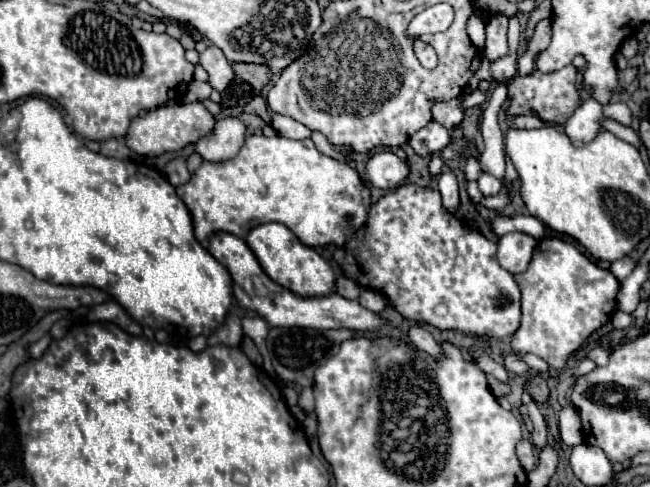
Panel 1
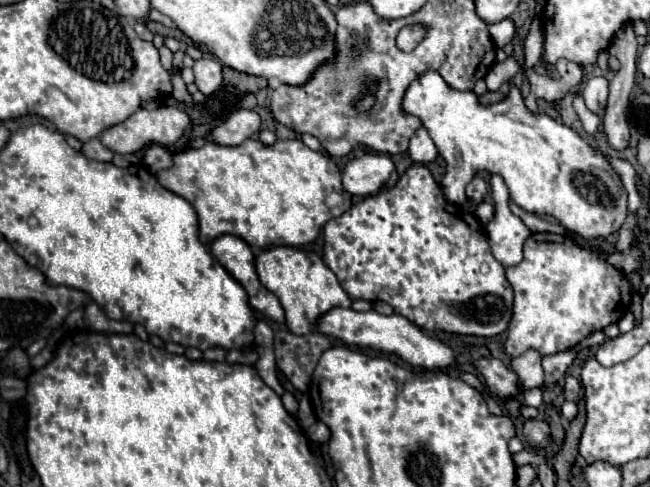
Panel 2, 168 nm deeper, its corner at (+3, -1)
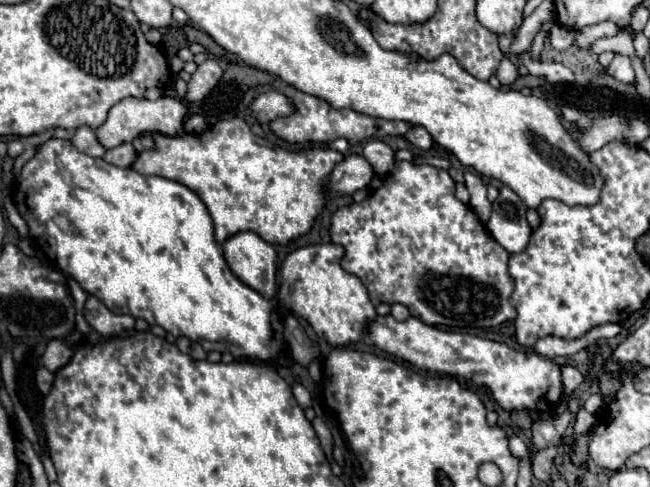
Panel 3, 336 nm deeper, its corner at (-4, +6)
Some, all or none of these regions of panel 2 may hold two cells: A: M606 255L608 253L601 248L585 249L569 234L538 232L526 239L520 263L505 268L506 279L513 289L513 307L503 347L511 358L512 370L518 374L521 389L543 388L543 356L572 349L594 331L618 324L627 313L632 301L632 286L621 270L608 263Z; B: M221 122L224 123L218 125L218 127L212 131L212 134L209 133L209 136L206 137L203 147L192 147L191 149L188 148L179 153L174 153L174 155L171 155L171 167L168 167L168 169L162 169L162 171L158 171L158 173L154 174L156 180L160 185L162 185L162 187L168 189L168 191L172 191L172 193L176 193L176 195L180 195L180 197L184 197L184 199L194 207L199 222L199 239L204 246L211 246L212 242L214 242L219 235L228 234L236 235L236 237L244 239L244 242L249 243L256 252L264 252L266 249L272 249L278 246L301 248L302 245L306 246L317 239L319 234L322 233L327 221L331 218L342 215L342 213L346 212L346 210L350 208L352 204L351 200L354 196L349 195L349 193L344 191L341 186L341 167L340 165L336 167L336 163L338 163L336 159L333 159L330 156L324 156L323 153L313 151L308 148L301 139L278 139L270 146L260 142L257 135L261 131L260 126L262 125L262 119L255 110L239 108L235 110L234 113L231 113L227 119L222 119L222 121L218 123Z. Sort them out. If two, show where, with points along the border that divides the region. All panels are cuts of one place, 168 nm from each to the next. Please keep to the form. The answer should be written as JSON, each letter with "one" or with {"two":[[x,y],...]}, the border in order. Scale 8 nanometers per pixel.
{"A":{"two":[[542,356],[537,350],[530,347],[518,356],[511,358]]},"B":{"two":[[209,135],[212,140],[228,145],[239,144],[248,137],[256,136]]}}

